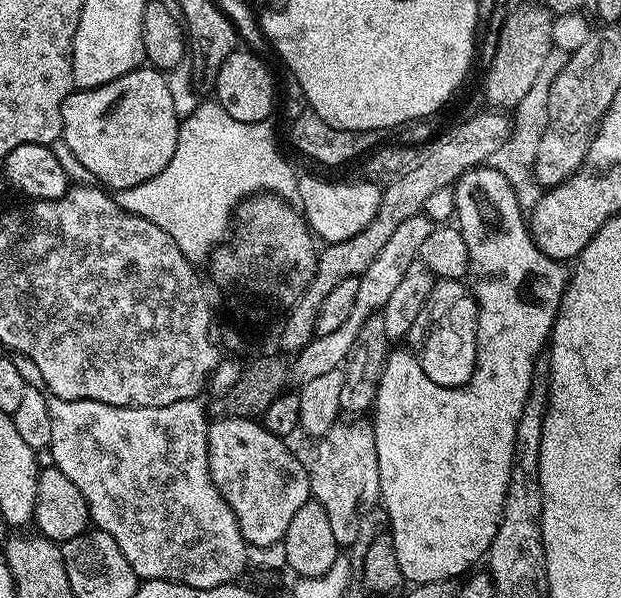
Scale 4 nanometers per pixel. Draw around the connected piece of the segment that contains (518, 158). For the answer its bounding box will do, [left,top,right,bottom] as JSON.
[489,75,551,210]

